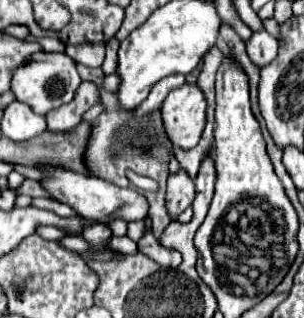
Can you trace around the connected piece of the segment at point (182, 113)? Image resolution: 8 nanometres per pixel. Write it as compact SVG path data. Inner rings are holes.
M183 83L175 87L161 109L167 137L181 149L191 149L199 143L205 129L207 99L197 83Z

